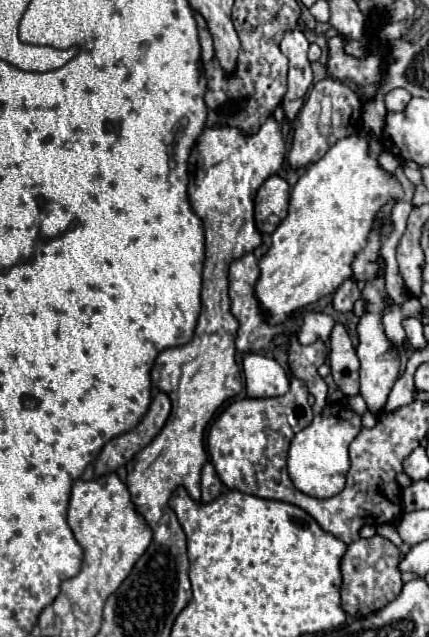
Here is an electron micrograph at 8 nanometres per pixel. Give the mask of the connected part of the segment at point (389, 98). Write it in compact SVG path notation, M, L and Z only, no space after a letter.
M394 89L394 91L390 91L390 93L386 95L386 109L388 109L388 111L394 111L394 113L396 113L396 111L404 111L410 99L412 99L412 97L408 95L408 91L404 91L404 89Z

